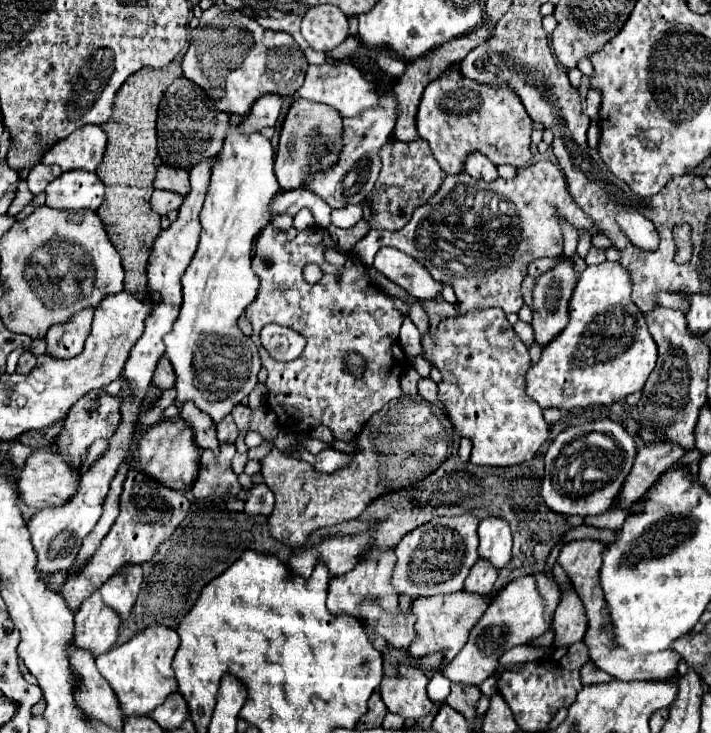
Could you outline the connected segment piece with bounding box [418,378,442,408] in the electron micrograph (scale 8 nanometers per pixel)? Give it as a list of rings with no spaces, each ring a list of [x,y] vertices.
[[[420,378],[420,380],[418,380],[418,394],[420,394],[424,400],[428,400],[428,402],[432,402],[432,404],[438,404],[438,406],[442,408],[442,404],[438,402],[436,382],[432,382],[430,378]]]

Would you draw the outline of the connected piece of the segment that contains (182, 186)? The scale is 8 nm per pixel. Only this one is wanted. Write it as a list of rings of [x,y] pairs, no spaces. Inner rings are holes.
[[[160,164],[156,168],[156,178],[154,178],[154,188],[168,188],[180,194],[188,194],[190,190],[190,180],[188,180],[188,170],[184,168],[168,168],[168,164]]]

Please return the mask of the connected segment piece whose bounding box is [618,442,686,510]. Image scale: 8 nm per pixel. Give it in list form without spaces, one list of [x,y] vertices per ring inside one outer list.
[[[654,442],[644,444],[638,450],[636,464],[632,466],[632,472],[628,474],[628,480],[624,482],[624,488],[618,496],[618,508],[628,510],[656,480],[662,472],[666,472],[672,464],[680,462],[686,456],[684,448],[680,444],[668,444],[668,442]]]

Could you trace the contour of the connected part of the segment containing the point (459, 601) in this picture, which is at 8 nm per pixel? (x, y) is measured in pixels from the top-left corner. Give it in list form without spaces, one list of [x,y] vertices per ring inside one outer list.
[[[464,590],[442,594],[442,596],[422,596],[412,600],[412,612],[418,616],[416,620],[418,638],[410,646],[412,656],[422,658],[432,652],[442,652],[446,660],[452,660],[466,644],[472,626],[482,618],[488,604],[490,604],[488,596],[480,596],[474,592],[464,592]]]

